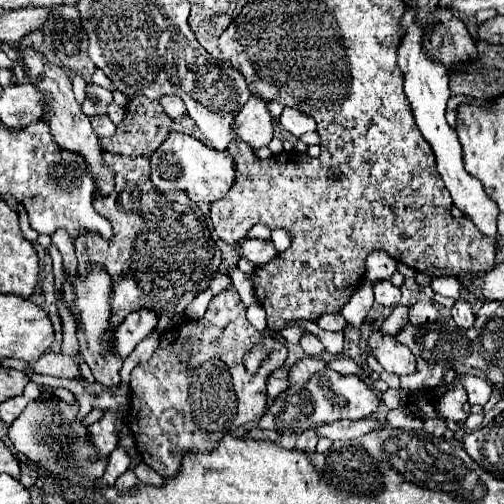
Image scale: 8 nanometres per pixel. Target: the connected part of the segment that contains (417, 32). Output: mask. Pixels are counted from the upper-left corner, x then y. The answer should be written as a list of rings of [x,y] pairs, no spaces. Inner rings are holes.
[[[407,6],[405,14],[401,18],[403,36],[401,36],[399,46],[397,46],[397,64],[399,64],[399,68],[405,76],[405,94],[409,98],[415,122],[421,130],[423,138],[433,148],[433,154],[435,154],[435,160],[437,160],[437,172],[441,174],[441,178],[445,182],[445,188],[451,192],[453,204],[477,226],[477,230],[481,230],[485,236],[495,236],[497,234],[499,208],[489,198],[489,194],[485,192],[483,182],[477,180],[475,176],[471,176],[463,168],[463,150],[461,150],[459,138],[455,134],[455,130],[445,120],[445,106],[447,106],[447,100],[449,100],[447,70],[445,70],[445,66],[441,66],[439,60],[433,60],[429,56],[429,52],[423,48],[421,26],[419,26],[415,14],[417,14],[417,8]]]

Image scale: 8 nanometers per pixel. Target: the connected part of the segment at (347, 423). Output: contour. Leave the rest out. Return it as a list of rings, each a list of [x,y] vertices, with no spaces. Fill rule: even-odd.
[[[365,418],[365,420],[335,420],[335,422],[325,422],[325,424],[317,424],[315,432],[317,436],[327,436],[331,440],[351,440],[357,436],[363,436],[375,428],[379,428],[381,424],[377,420]]]

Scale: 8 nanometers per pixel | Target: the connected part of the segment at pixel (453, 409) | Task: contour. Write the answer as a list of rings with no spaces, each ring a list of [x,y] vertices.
[[[457,386],[453,388],[453,392],[447,392],[445,396],[441,396],[437,402],[435,402],[435,408],[441,416],[453,420],[453,422],[465,422],[467,420],[467,414],[463,410],[463,405],[467,402],[468,396],[463,386]]]

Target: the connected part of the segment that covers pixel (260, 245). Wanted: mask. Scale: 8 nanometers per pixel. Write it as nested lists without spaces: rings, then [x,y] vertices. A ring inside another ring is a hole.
[[[245,240],[235,248],[239,258],[247,258],[251,264],[261,266],[267,264],[269,260],[275,258],[275,248],[271,242],[263,242],[263,240]]]

